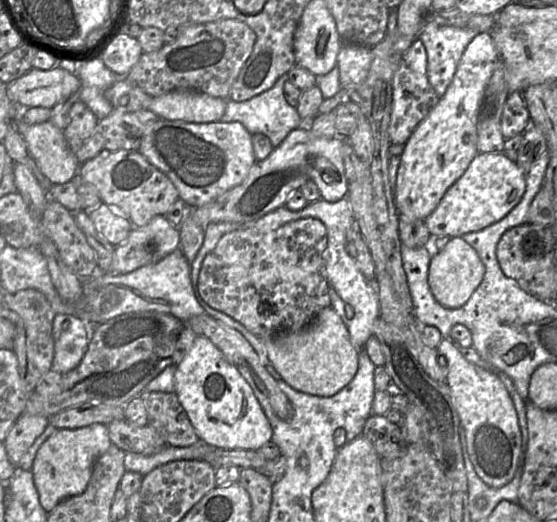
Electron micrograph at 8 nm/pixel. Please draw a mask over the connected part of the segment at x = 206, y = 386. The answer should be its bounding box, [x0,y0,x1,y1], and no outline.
[174,335,272,450]

